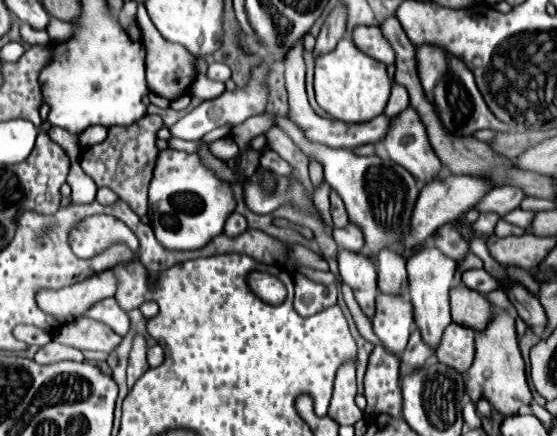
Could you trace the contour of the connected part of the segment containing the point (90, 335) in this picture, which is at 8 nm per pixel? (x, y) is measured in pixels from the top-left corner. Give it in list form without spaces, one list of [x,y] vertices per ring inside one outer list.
[[[80,318],[72,324],[60,326],[58,332],[52,336],[52,340],[78,350],[112,352],[122,338],[102,322],[96,322],[92,318]]]

